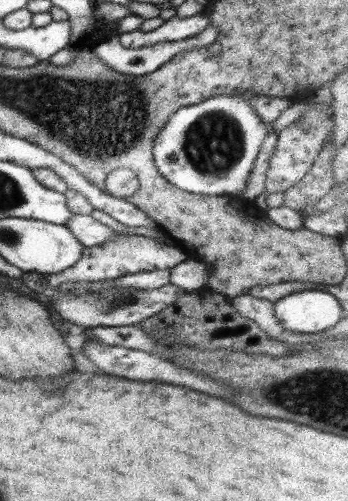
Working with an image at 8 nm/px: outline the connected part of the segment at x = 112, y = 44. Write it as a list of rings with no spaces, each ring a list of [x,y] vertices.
[[[208,25],[202,32],[192,35],[190,38],[185,38],[184,40],[159,42],[150,46],[141,46],[140,48],[124,48],[123,46],[120,46],[119,37],[114,32],[108,36],[102,37],[102,39],[95,45],[94,52],[96,53],[96,56],[112,70],[122,74],[142,76],[143,74],[153,73],[156,69],[159,69],[162,64],[176,56],[176,54],[180,54],[190,48],[196,48],[197,46],[209,46],[215,42],[216,37],[216,29],[214,29],[212,25]]]

